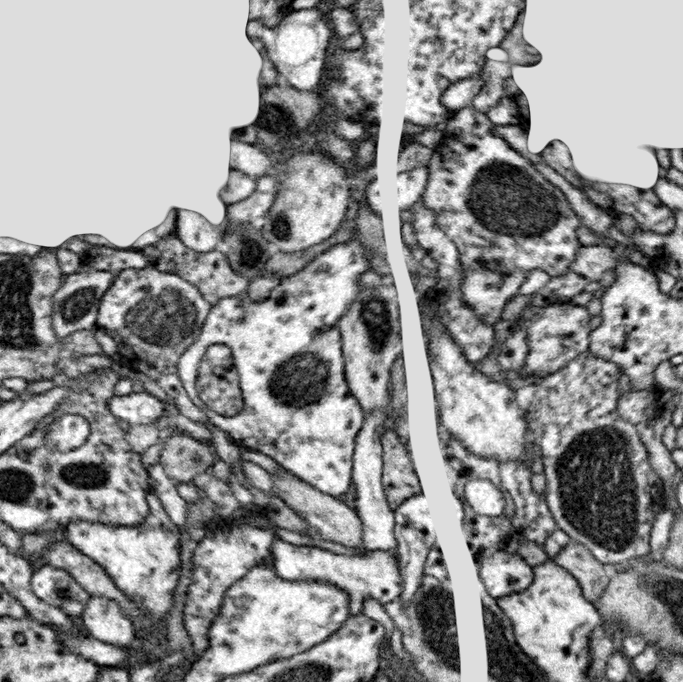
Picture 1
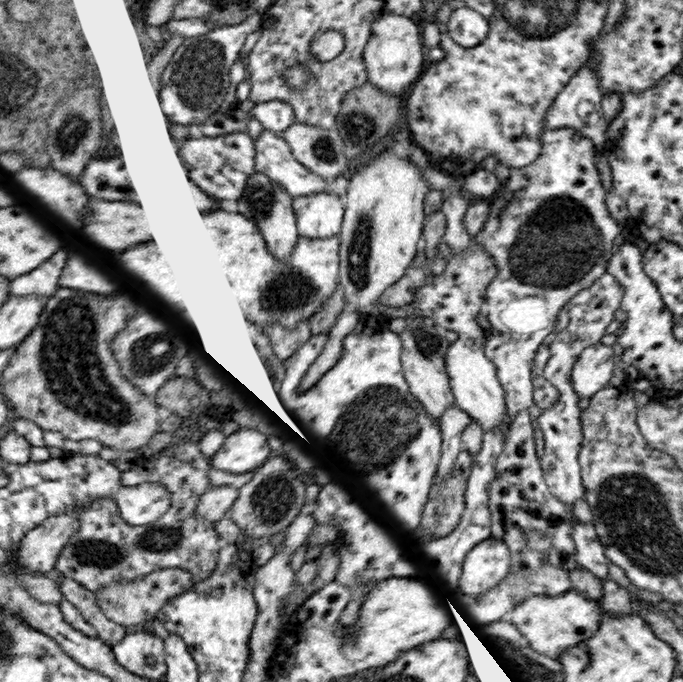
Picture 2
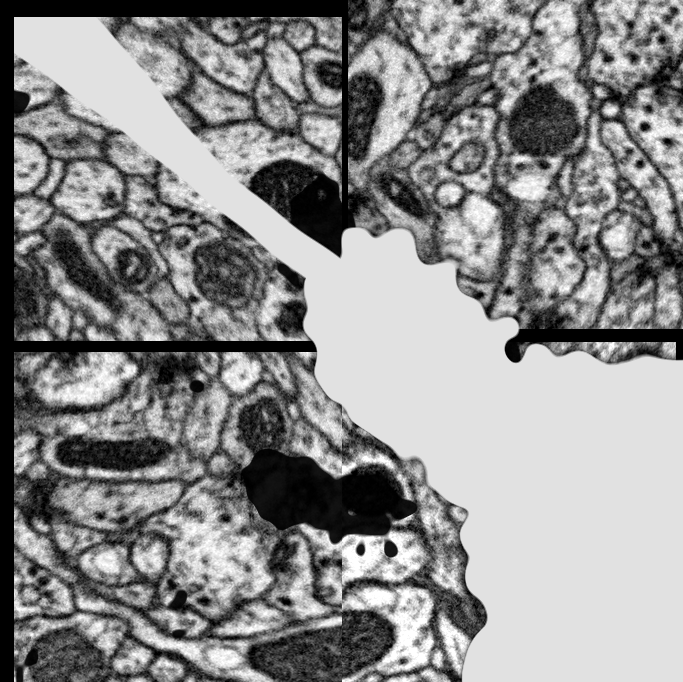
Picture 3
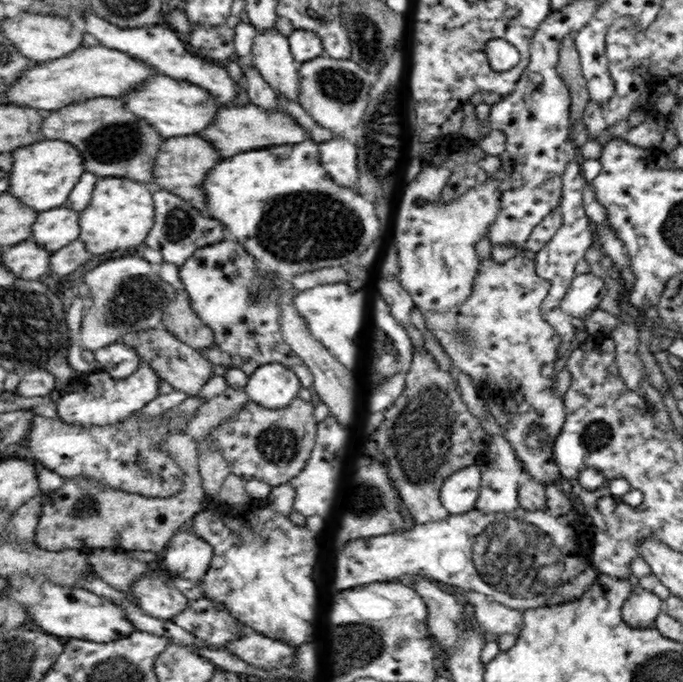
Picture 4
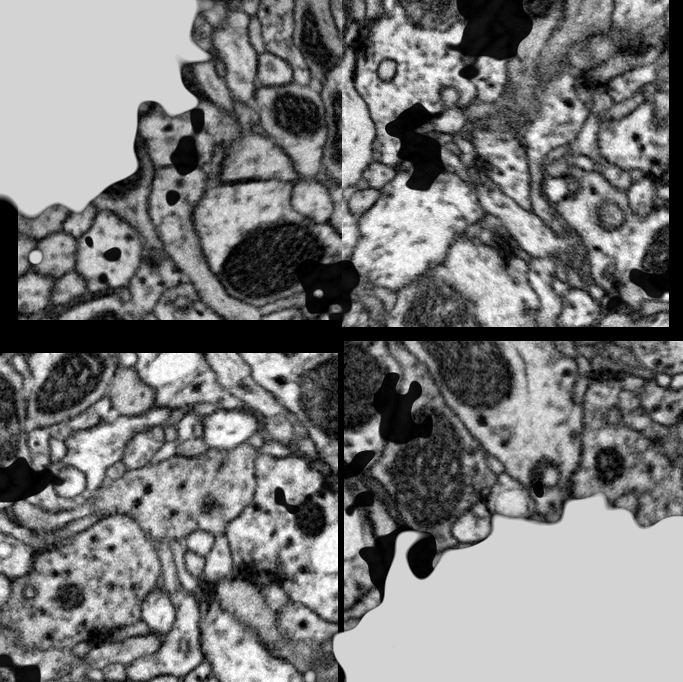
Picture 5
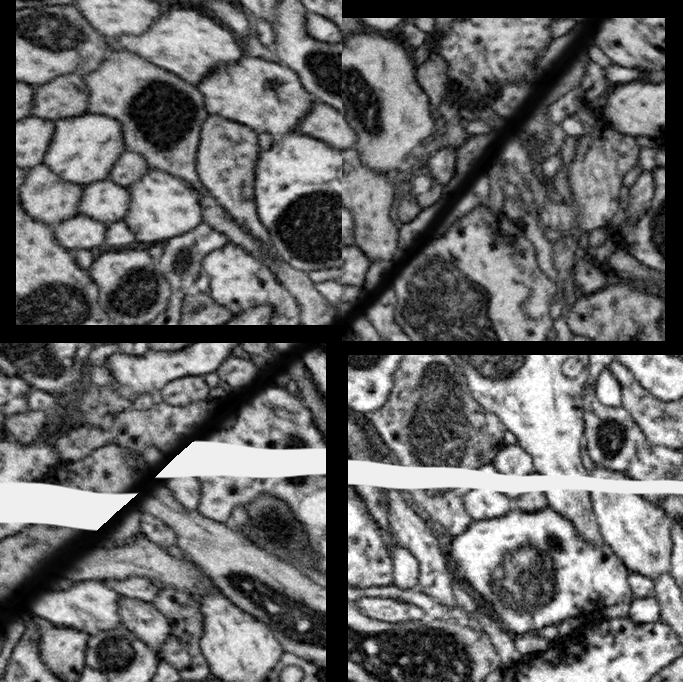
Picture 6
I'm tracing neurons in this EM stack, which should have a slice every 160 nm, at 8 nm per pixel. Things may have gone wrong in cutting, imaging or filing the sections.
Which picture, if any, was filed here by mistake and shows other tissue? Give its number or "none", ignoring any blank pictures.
none

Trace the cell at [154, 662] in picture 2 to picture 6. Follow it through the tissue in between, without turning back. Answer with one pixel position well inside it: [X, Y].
[145, 619]

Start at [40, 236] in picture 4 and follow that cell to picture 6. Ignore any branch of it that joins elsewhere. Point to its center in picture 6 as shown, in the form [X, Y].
[107, 201]

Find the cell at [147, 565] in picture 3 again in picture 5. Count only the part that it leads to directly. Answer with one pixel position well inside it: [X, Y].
[158, 611]

